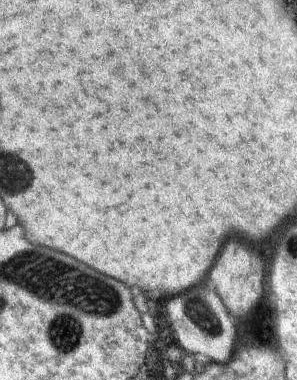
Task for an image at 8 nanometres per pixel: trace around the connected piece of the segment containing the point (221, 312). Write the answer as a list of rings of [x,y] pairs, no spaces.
[[[210,282],[196,284],[190,290],[172,296],[164,308],[172,330],[176,332],[175,341],[186,354],[214,363],[228,362],[235,346],[236,326],[214,285]]]

